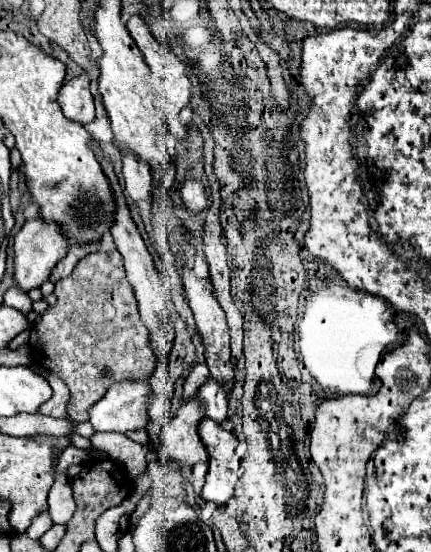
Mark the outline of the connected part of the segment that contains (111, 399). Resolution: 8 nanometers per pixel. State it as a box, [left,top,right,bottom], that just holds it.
[88,381,150,431]

